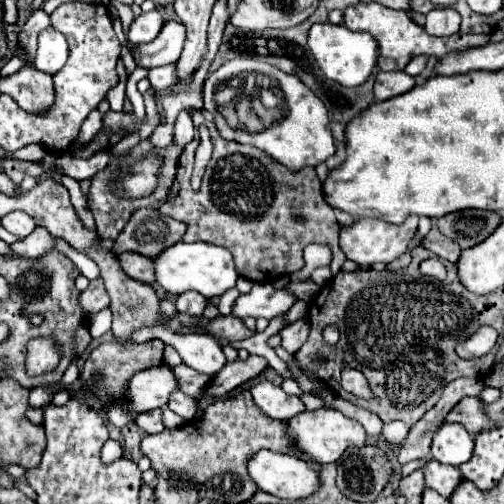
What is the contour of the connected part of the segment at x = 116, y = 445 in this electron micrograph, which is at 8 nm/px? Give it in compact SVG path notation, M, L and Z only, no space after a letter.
M108 440L102 448L102 462L104 464L110 464L114 460L118 460L122 456L122 448L120 448L120 442L116 440Z

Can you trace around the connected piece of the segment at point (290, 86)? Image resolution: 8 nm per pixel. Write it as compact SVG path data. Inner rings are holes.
M236 58L236 72L232 76L238 76L240 72L258 72L258 74L264 74L264 76L270 76L272 80L276 80L280 84L280 90L284 94L284 99L288 103L290 112L282 120L274 122L274 126L258 132L258 134L250 134L250 132L242 132L242 130L236 130L236 128L230 128L228 122L224 120L224 116L218 112L218 106L214 102L214 92L216 88L224 82L224 78L220 74L224 74L222 70L218 72L212 72L210 78L206 80L204 84L204 108L206 110L212 110L214 118L216 118L216 126L218 126L218 132L222 138L226 140L234 140L234 142L240 142L240 144L250 144L250 146L256 146L260 150L264 150L266 154L270 154L274 160L278 160L282 166L290 168L290 172L296 172L296 170L302 170L306 166L312 166L316 168L320 162L324 162L326 158L330 158L334 152L336 152L336 144L334 144L334 136L330 132L330 118L328 118L328 110L324 106L324 102L306 86L298 80L298 76L294 74L286 74L266 62L258 62L258 60L252 60L252 58Z

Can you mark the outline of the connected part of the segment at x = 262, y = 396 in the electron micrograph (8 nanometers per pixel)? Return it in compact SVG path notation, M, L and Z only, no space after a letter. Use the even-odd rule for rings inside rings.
M270 382L256 384L250 392L252 392L258 408L266 416L276 418L276 420L290 420L290 418L298 416L298 412L306 410L306 406L300 398L288 396L280 386L274 386Z

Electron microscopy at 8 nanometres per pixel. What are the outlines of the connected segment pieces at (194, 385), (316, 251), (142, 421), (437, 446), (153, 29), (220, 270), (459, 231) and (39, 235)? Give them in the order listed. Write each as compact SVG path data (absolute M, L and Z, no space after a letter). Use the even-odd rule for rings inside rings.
M180 364L180 366L172 368L172 370L174 370L174 374L178 376L178 386L180 386L180 390L182 390L184 394L196 398L196 400L202 398L202 392L206 390L206 384L210 384L210 380L214 378L214 376L200 374L200 372L188 368L186 364Z
M310 244L310 246L304 248L304 260L306 260L304 270L294 272L294 274L290 276L292 280L304 280L306 276L312 274L314 268L328 266L330 260L332 260L332 252L330 252L330 248L324 246L324 244Z
M152 410L152 412L146 412L146 414L138 414L138 416L134 418L134 422L136 422L146 434L156 434L156 432L162 432L162 430L164 430L162 412L160 412L160 410Z
M442 424L432 440L432 458L440 464L460 466L470 460L474 450L474 436L462 424Z
M152 10L152 12L146 12L142 16L138 16L132 26L130 26L130 32L128 32L128 40L132 40L134 44L144 44L144 42L150 42L158 36L158 32L162 30L164 26L164 18L160 16L158 10Z
M178 242L170 246L168 250L164 250L154 260L154 266L156 266L156 282L170 294L182 294L186 290L196 290L204 298L218 298L226 290L234 288L236 280L240 278L238 272L234 270L230 252L222 246L214 246L206 242L194 242L194 244Z
M460 210L436 218L438 230L450 240L458 242L460 248L472 248L484 242L500 224L500 216L488 210Z
M36 228L28 238L18 240L10 246L10 258L22 258L22 256L42 256L50 248L54 248L54 236L46 232L46 228Z

